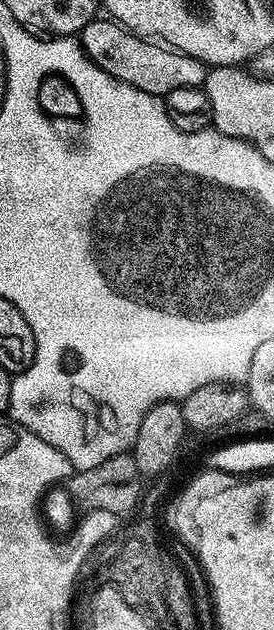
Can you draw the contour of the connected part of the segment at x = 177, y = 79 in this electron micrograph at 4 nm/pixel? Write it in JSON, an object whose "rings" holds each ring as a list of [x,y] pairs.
{"rings":[[[111,17],[91,19],[79,31],[78,38],[80,46],[84,48],[90,61],[94,61],[94,65],[110,73],[110,77],[126,81],[126,85],[134,85],[134,89],[142,89],[151,95],[163,97],[174,89],[203,87],[204,78],[209,72],[209,68],[202,61],[181,51],[174,51],[159,41],[135,35]]]}

